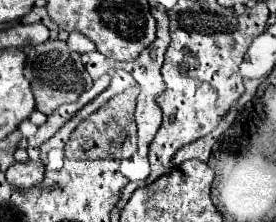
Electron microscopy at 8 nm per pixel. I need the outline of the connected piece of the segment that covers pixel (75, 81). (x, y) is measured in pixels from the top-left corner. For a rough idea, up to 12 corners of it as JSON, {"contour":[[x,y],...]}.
{"contour":[[66,41],[26,45],[24,75],[50,115],[92,79]]}

